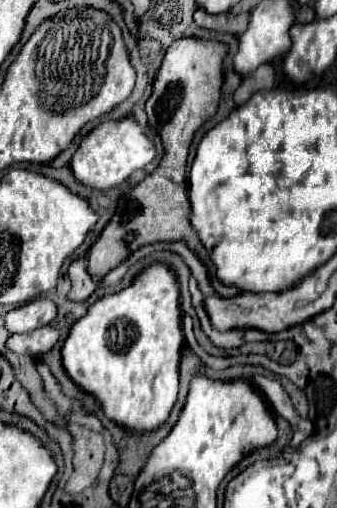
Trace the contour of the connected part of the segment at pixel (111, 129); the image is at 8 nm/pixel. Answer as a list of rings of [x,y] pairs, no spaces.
[[[128,116],[122,120],[106,120],[100,126],[96,126],[86,138],[82,138],[78,150],[70,160],[70,168],[78,182],[90,188],[106,190],[122,184],[132,172],[144,170],[154,158],[156,158],[154,142],[144,134],[142,126]]]

